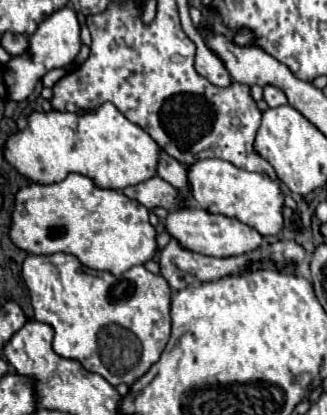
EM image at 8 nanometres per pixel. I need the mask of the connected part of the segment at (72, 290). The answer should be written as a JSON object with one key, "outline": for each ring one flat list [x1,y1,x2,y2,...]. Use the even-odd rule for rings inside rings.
{"outline":[[53,253,53,255,29,255,23,263,23,279,31,293,35,319,45,325,51,325,55,331,53,349,57,355,79,361,87,371,99,373,111,385,119,383,131,385,133,381,143,377,153,363,159,361,159,355,165,349,171,333,171,287,161,275,153,275,143,265,137,265,117,279,107,271,97,271,89,267,75,269,73,255]]}

